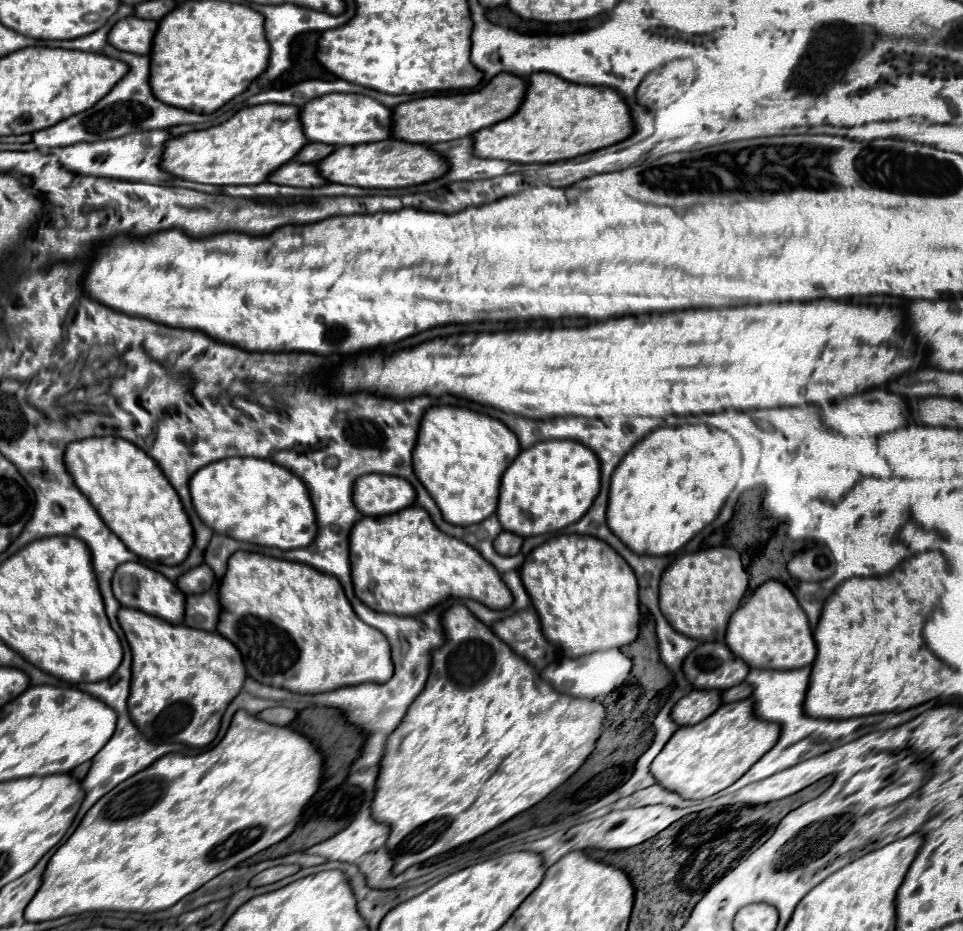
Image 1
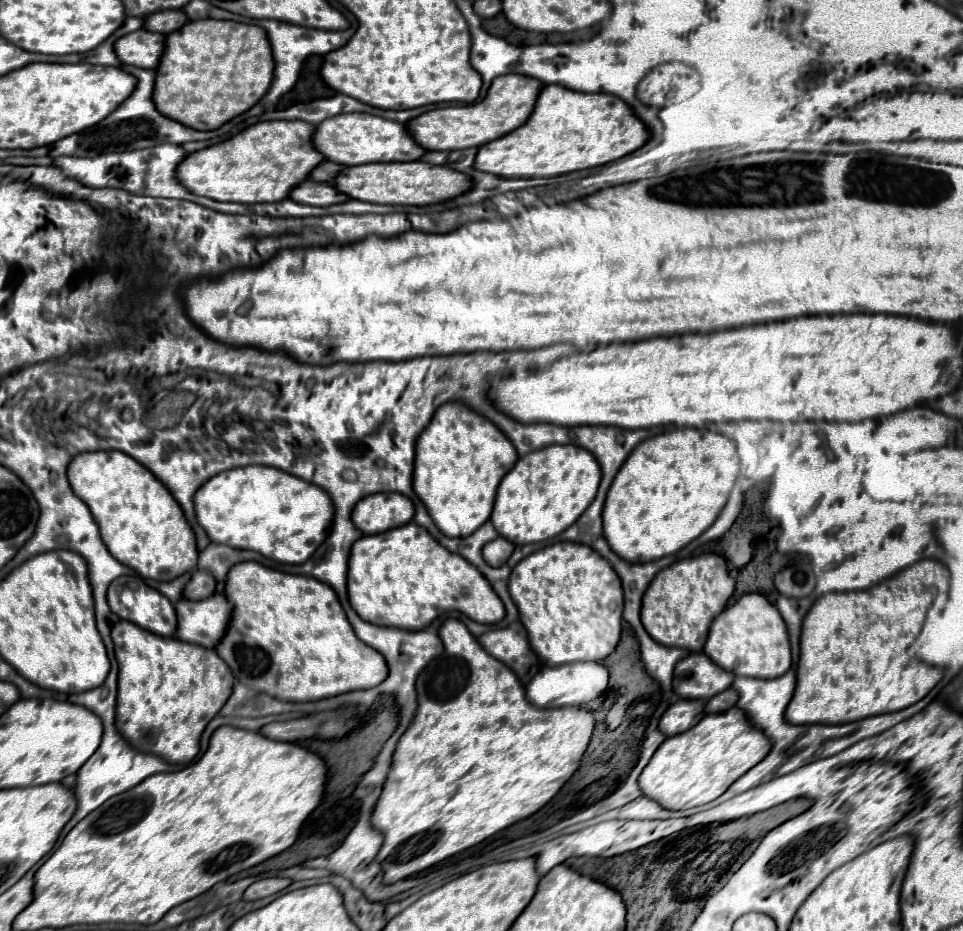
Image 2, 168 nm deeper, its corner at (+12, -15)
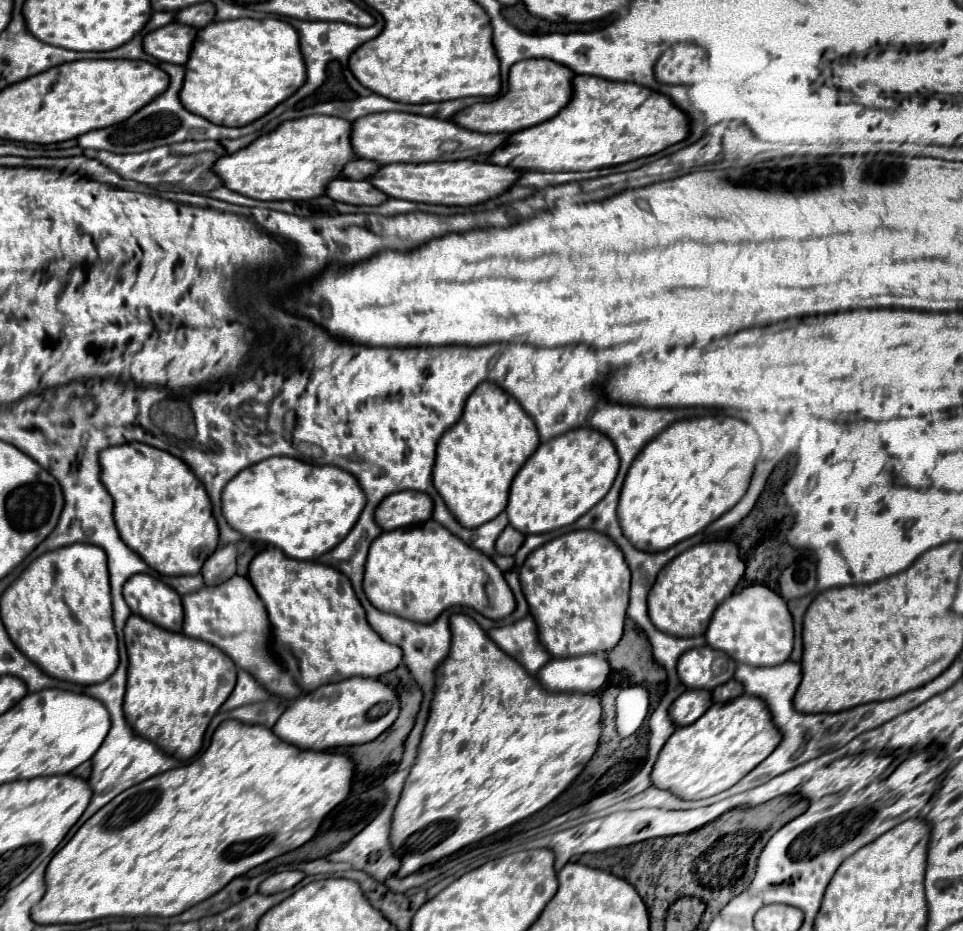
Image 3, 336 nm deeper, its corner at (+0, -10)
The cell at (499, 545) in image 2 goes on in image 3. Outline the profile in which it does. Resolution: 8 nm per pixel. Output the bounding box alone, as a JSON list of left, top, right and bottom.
[496,525,526,555]

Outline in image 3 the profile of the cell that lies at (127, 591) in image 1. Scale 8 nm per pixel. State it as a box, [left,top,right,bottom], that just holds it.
[124,573,184,631]

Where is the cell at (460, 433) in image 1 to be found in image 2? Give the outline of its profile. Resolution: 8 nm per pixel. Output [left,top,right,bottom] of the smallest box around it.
[414,402,516,538]

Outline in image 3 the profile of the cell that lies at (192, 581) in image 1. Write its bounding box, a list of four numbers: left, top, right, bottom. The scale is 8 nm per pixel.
[202,545,238,585]

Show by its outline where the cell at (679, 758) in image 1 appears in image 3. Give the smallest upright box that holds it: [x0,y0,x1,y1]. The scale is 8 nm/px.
[652,695,782,799]

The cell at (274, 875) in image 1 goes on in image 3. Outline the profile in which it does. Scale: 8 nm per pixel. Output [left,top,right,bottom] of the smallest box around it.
[260,871,304,895]

